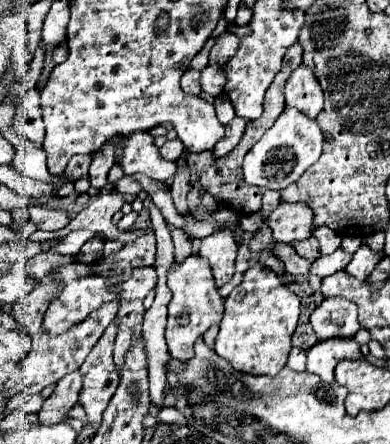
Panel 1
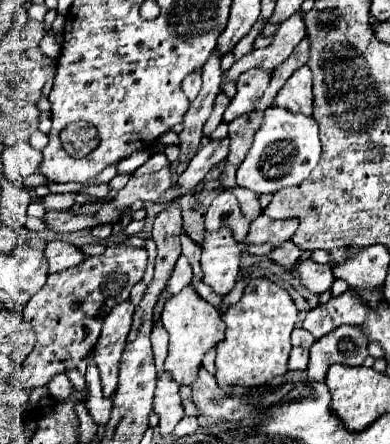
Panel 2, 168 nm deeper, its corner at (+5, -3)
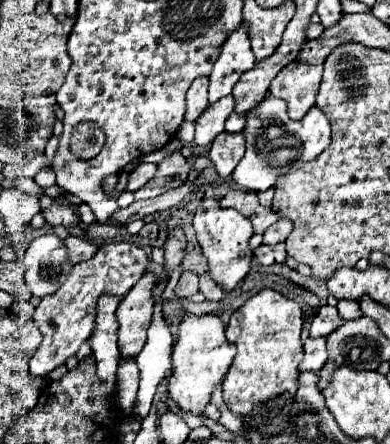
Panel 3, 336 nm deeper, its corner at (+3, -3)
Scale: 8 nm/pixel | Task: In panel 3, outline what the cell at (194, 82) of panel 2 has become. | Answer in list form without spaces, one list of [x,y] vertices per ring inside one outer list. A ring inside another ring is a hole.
[[[196,78],[186,94],[186,120],[196,120],[208,106],[208,78]]]

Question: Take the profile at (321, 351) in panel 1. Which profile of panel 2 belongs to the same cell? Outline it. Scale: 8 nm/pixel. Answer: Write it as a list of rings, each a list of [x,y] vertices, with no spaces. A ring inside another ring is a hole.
[[[344,324],[314,342],[310,348],[310,364],[306,374],[312,382],[324,382],[326,370],[332,364],[362,366],[366,358],[368,340],[362,336],[362,328]]]

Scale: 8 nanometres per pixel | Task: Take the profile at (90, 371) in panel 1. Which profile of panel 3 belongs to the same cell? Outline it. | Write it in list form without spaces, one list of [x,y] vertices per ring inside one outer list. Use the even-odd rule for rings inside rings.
[[[154,274],[142,276],[118,304],[116,320],[118,320],[118,348],[122,360],[134,358],[146,342],[146,330],[150,326],[154,310],[152,288],[156,282],[158,278]]]

